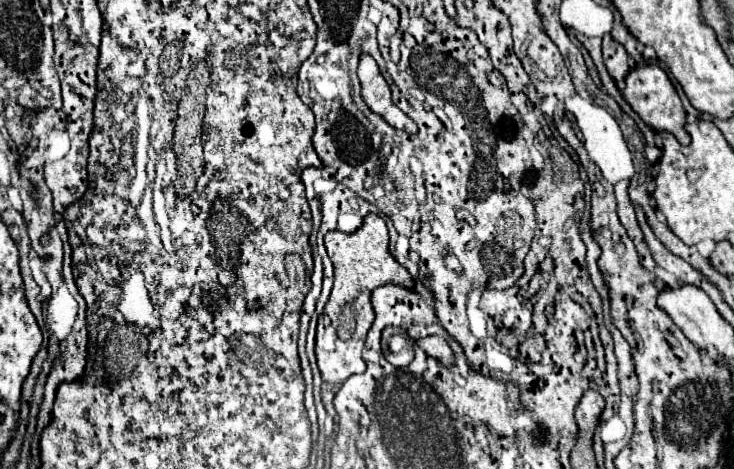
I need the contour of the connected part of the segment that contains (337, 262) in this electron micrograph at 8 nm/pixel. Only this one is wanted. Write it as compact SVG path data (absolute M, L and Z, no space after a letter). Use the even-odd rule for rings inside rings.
M366 214L362 226L352 234L342 234L338 230L328 232L324 236L324 244L328 256L334 264L334 286L330 300L324 308L330 324L324 330L324 338L316 340L316 360L322 372L322 402L326 410L334 410L332 400L334 394L340 390L342 382L366 370L362 360L362 348L366 342L366 332L372 324L368 324L368 314L372 314L370 294L376 286L382 284L402 284L412 288L412 278L404 266L400 266L392 254L388 252L388 230L386 222L378 214ZM354 330L354 332L352 332Z

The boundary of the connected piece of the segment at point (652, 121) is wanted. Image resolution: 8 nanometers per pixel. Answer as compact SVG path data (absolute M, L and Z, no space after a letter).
M646 64L646 66L636 66L628 72L626 76L626 86L622 90L622 96L624 100L632 106L632 110L656 132L672 132L676 136L676 140L682 144L682 146L688 146L690 144L690 134L684 130L684 118L686 118L686 112L682 108L682 102L680 102L680 96L676 94L668 74L660 68L660 66L652 66L652 64Z

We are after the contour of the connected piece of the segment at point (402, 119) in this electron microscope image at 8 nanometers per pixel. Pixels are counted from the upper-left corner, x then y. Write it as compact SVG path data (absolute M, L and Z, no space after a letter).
M362 56L362 62L358 66L358 80L362 84L362 100L374 114L382 116L392 128L418 132L416 124L392 102L390 88L370 56Z

